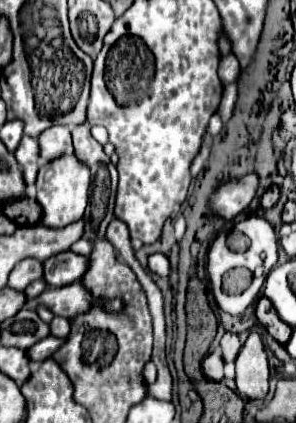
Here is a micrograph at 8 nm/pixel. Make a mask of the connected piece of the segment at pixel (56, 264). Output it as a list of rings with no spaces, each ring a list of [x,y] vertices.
[[[64,251],[44,261],[44,281],[52,287],[70,285],[74,281],[80,281],[90,267],[90,257]]]

